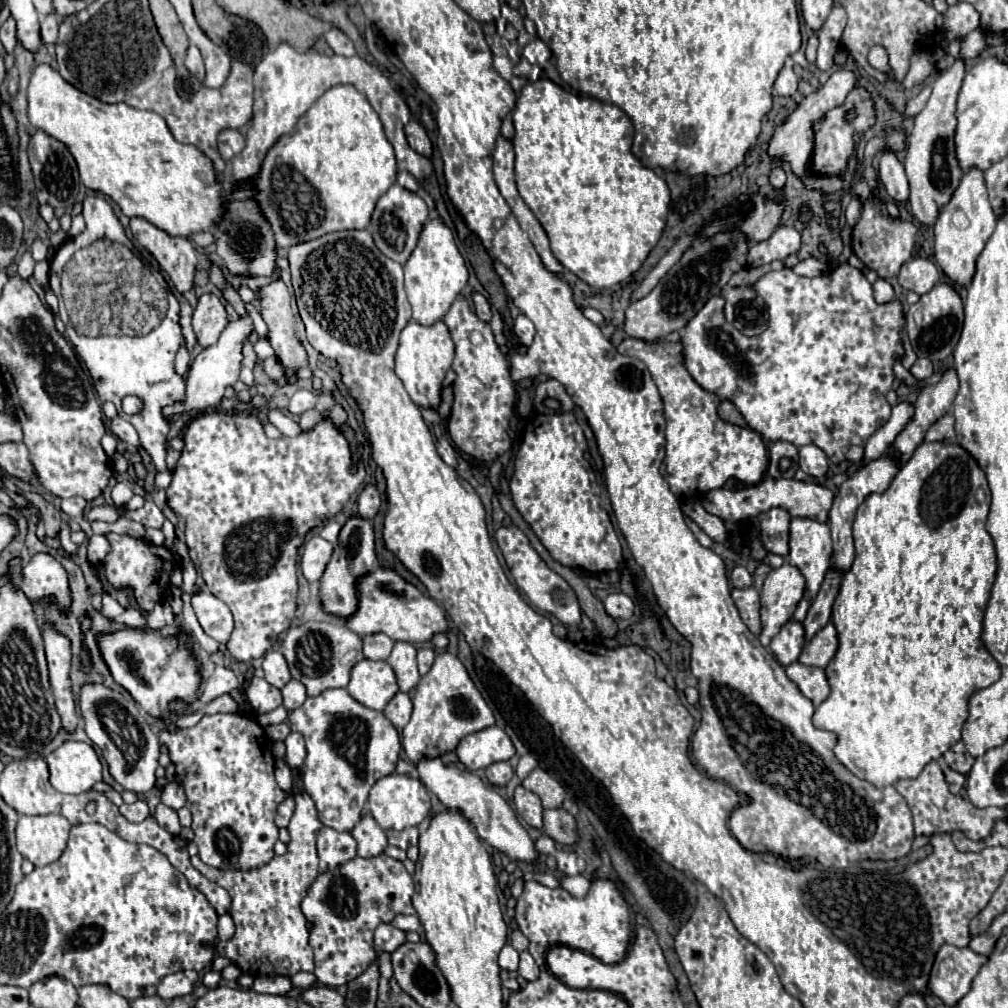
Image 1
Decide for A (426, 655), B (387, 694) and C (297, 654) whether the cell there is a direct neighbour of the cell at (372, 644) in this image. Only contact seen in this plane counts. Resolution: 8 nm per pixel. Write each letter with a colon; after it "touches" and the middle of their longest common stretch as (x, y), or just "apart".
A: apart
B: touches (374, 659)
C: touches (361, 647)

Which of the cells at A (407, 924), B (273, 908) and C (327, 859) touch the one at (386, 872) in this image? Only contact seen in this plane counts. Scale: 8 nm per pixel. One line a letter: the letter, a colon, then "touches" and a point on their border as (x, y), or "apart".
A: touches (401, 913)
B: touches (307, 921)
C: touches (338, 866)

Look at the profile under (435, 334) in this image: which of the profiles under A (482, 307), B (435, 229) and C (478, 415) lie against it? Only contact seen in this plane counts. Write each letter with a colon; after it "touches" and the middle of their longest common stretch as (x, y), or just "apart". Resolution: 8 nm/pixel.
A: apart
B: touches (426, 325)
C: touches (452, 342)

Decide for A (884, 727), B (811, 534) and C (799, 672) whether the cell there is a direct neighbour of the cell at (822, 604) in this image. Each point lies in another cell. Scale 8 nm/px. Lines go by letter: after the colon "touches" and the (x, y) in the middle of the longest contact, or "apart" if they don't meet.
A: touches (836, 597)
B: touches (816, 595)
C: apart

